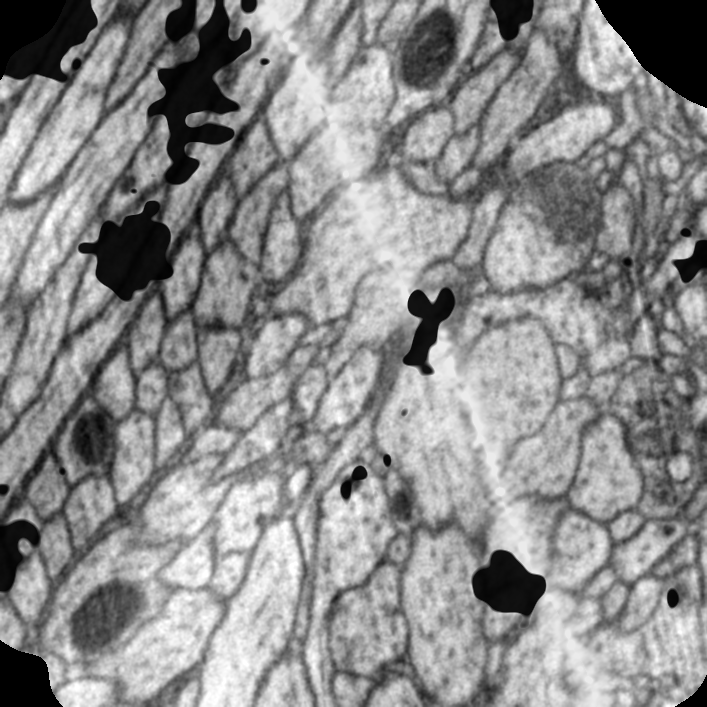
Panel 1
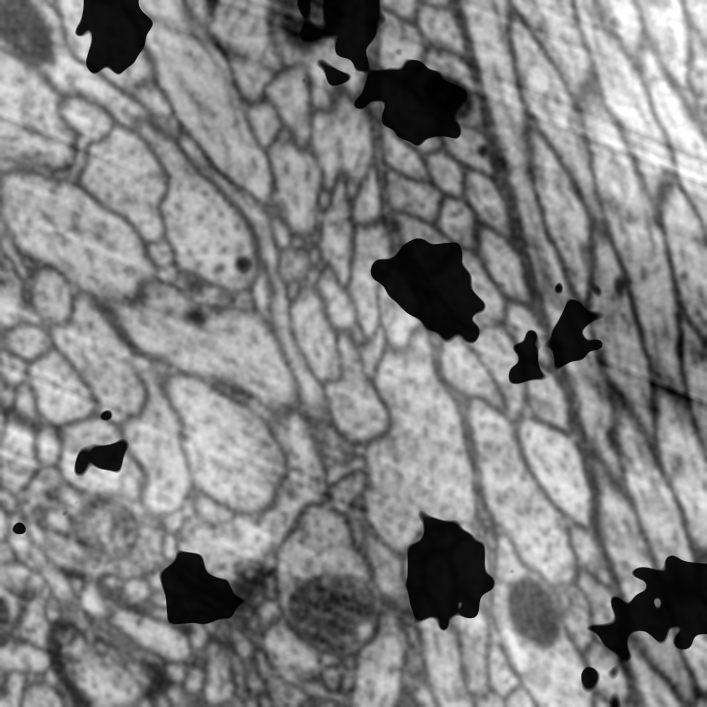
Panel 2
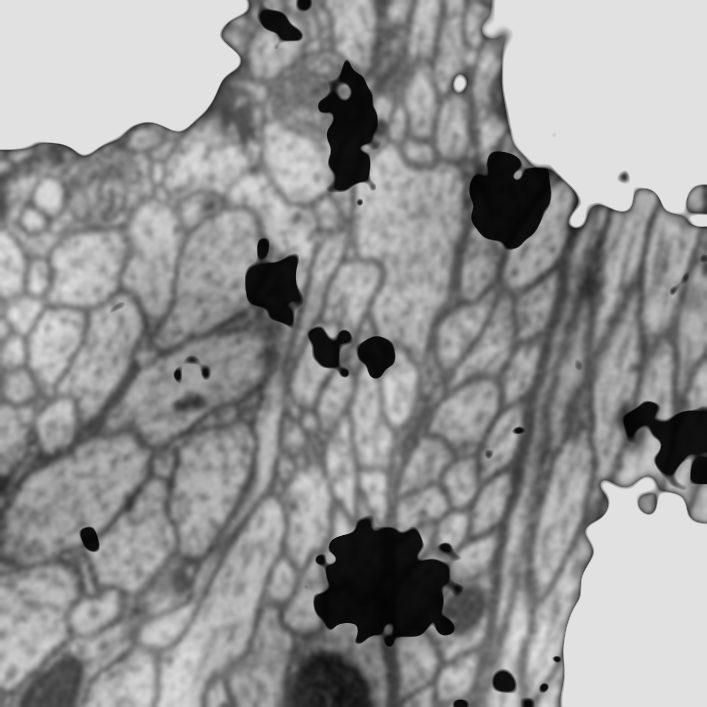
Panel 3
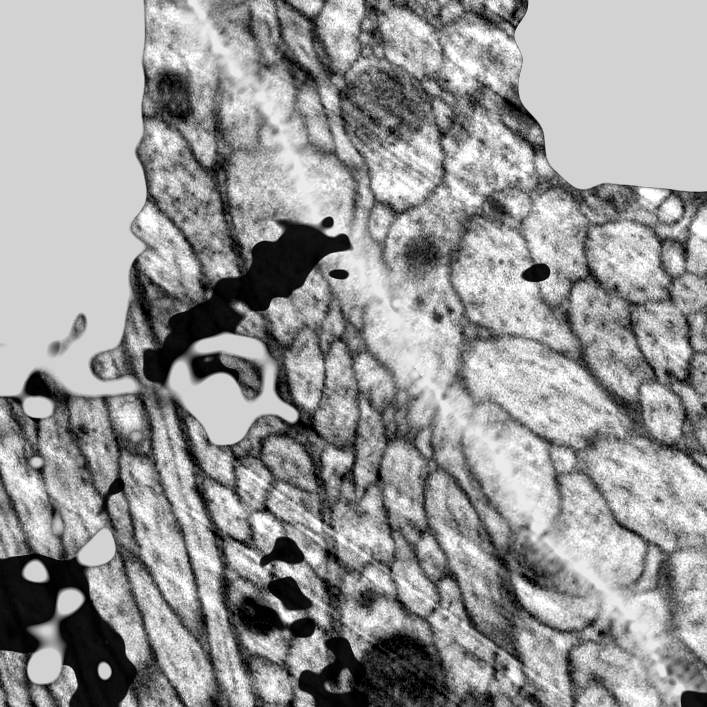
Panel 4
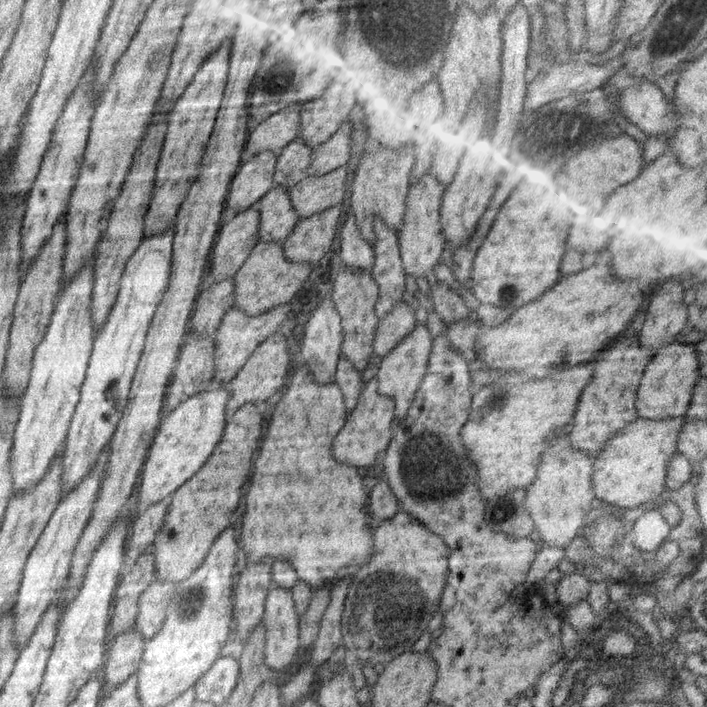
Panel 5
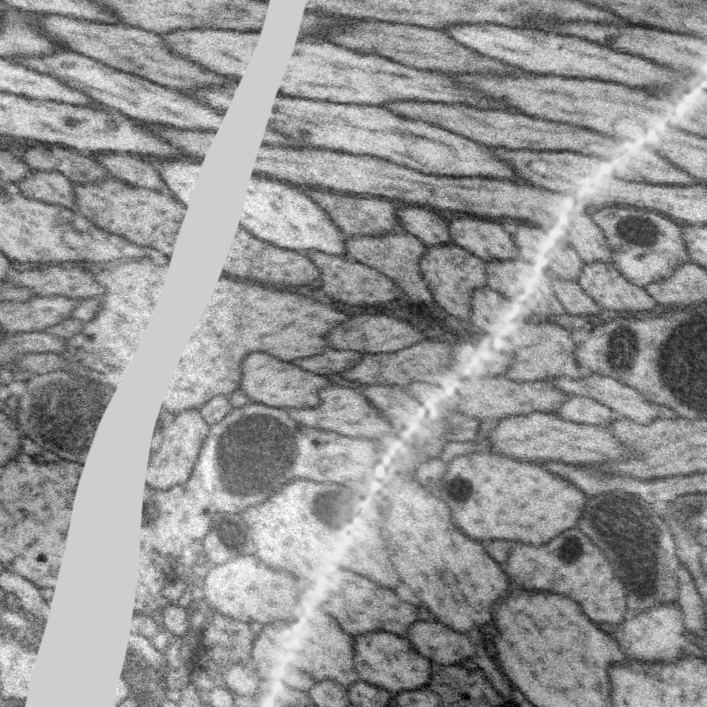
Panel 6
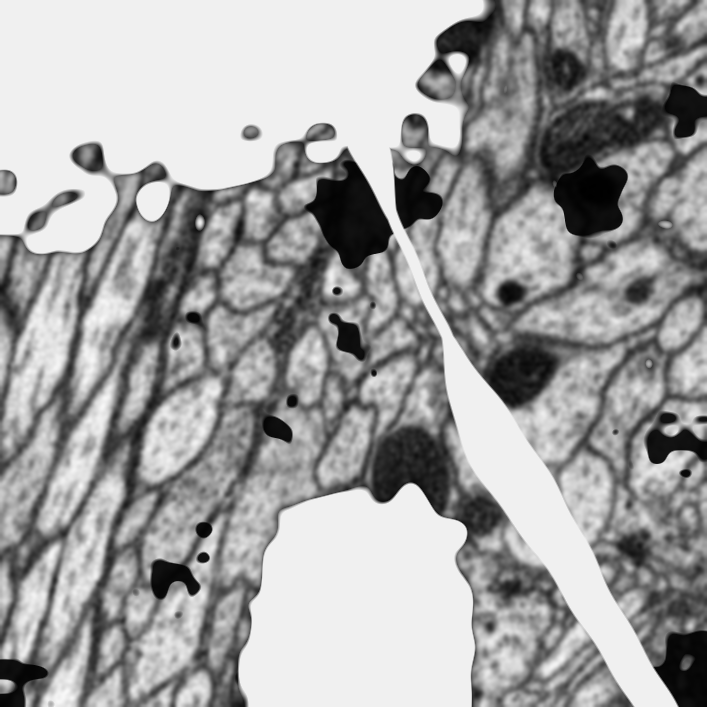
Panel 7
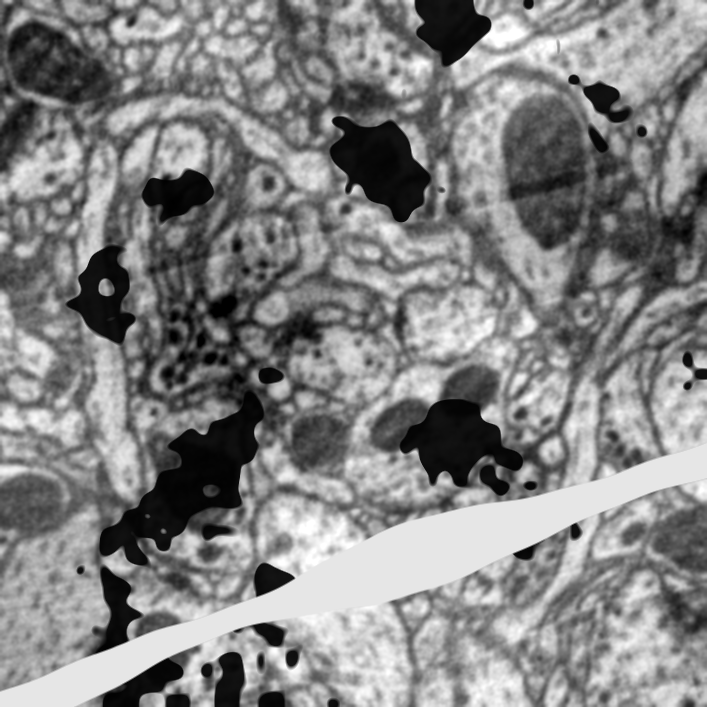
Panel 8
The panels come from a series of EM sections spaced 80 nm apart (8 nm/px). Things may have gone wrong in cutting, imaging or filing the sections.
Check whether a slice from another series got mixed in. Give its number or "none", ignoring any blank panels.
8

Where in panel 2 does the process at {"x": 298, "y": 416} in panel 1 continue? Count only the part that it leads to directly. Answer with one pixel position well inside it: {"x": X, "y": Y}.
{"x": 340, "y": 312}

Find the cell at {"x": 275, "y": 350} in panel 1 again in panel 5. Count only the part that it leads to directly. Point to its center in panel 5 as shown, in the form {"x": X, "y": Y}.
{"x": 321, "y": 349}

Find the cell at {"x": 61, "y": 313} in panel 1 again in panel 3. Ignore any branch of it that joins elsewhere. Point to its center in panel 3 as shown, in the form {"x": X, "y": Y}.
{"x": 556, "y": 616}

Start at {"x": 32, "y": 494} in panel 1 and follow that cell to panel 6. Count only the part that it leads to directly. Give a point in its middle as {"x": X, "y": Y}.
{"x": 704, "y": 246}

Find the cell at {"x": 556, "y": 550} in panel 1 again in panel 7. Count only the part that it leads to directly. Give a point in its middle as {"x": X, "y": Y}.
{"x": 694, "y": 372}

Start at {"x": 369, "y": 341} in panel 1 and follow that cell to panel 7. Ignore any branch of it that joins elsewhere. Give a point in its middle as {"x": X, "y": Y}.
{"x": 346, "y": 456}

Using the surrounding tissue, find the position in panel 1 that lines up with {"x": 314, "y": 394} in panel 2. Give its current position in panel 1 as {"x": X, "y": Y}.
{"x": 406, "y": 343}

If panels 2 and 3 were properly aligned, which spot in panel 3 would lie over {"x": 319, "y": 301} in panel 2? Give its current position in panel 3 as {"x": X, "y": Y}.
{"x": 324, "y": 408}

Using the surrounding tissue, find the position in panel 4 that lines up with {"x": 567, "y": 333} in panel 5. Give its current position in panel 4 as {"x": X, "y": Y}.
{"x": 566, "y": 389}

